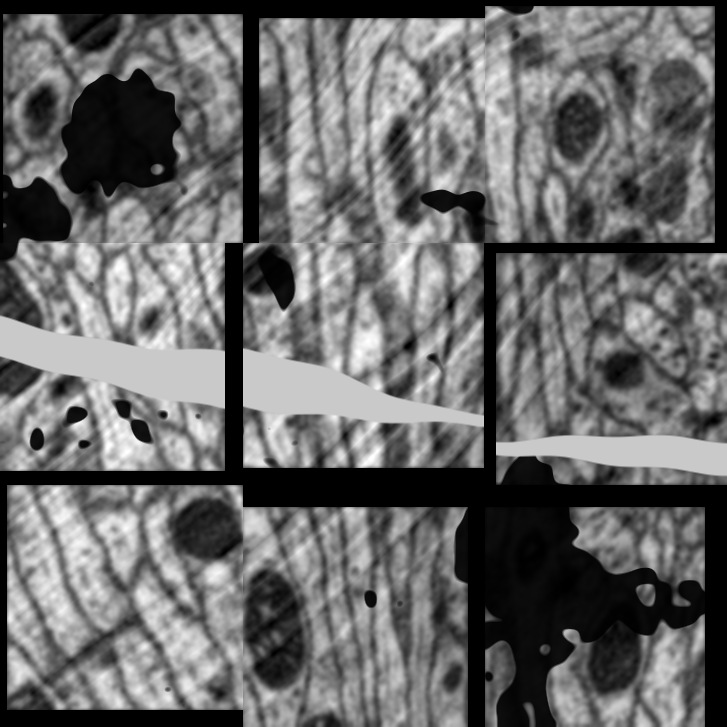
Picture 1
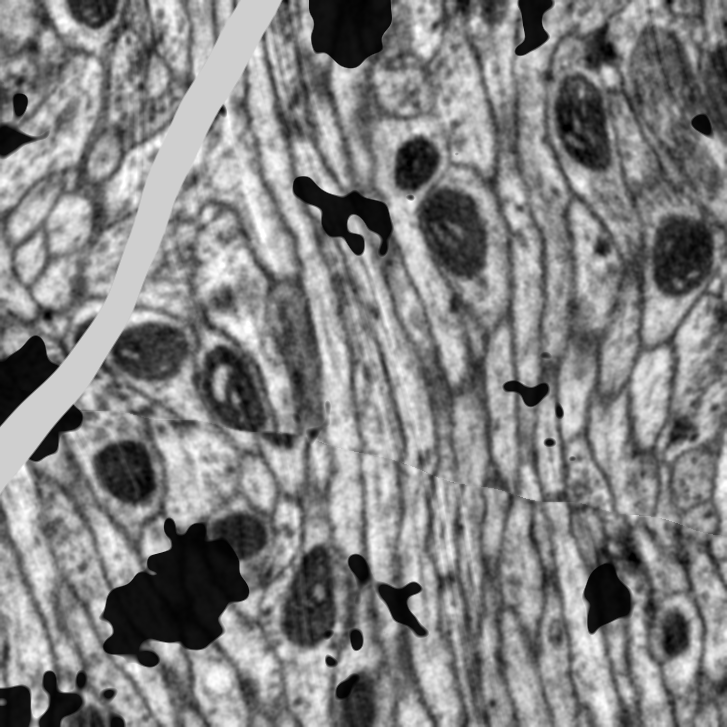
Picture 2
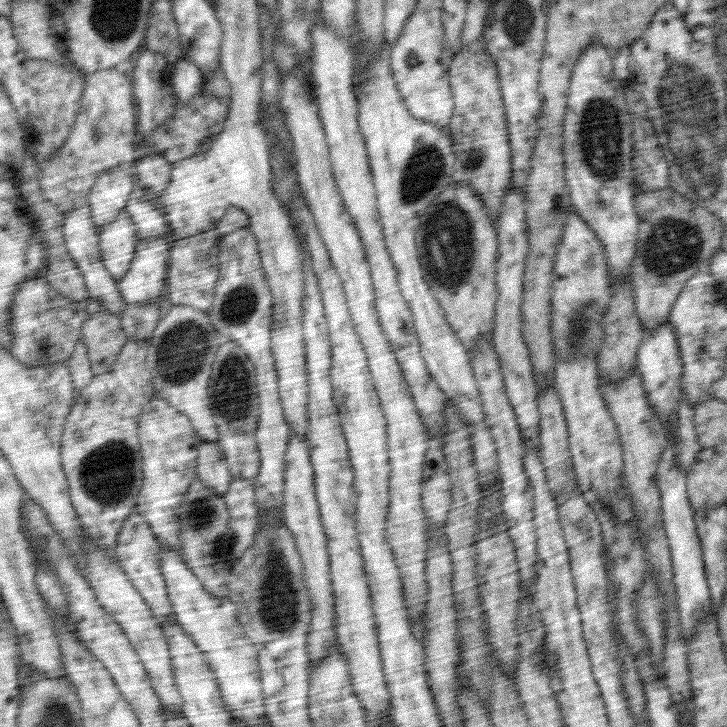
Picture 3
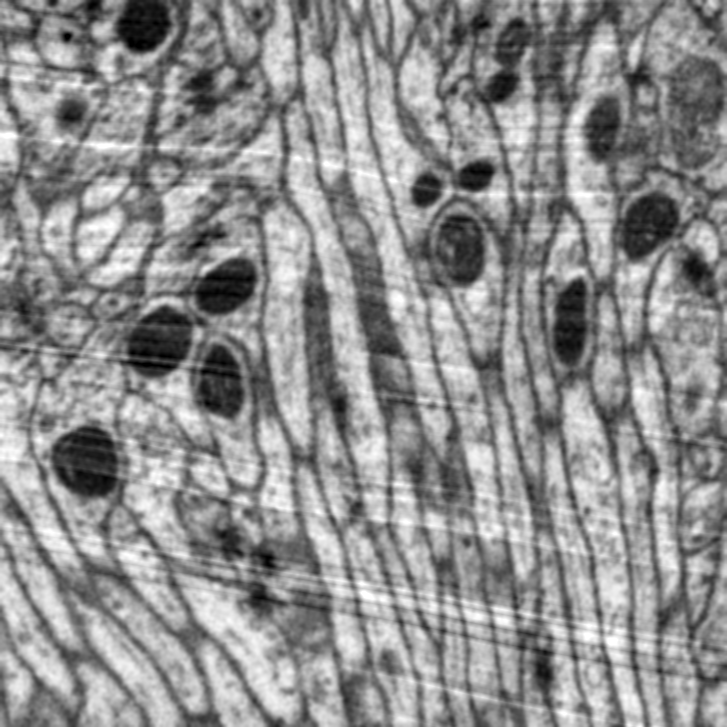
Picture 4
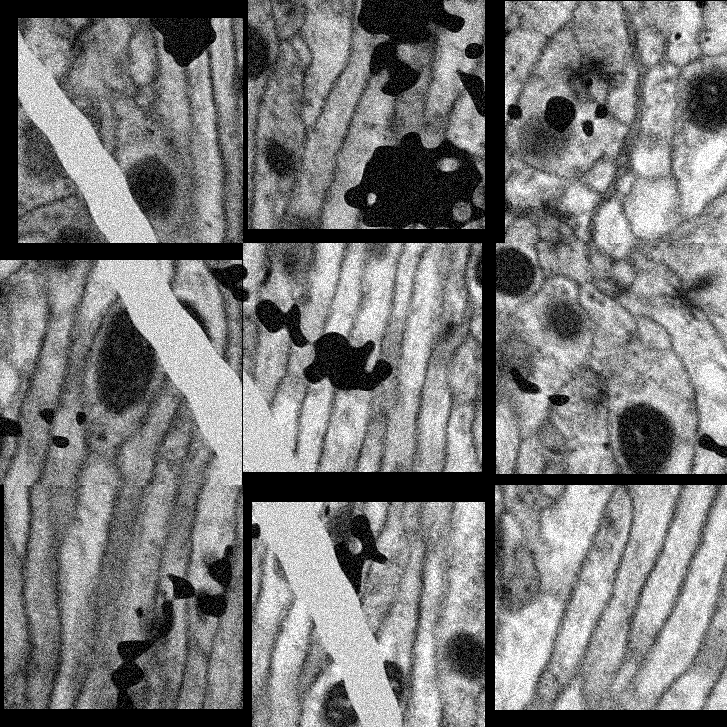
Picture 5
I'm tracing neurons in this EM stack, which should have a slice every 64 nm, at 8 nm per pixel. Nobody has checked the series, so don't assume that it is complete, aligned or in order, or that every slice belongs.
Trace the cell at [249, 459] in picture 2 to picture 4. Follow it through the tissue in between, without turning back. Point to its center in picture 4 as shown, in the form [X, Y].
[210, 475]

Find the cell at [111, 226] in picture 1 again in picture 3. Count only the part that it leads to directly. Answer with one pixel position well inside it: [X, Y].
[150, 223]

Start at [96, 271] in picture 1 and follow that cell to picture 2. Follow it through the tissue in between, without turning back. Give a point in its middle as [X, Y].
[31, 258]

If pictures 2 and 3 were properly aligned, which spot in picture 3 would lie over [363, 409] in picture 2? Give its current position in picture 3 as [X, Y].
[343, 396]

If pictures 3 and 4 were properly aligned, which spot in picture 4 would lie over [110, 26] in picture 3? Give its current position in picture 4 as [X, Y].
[136, 39]

